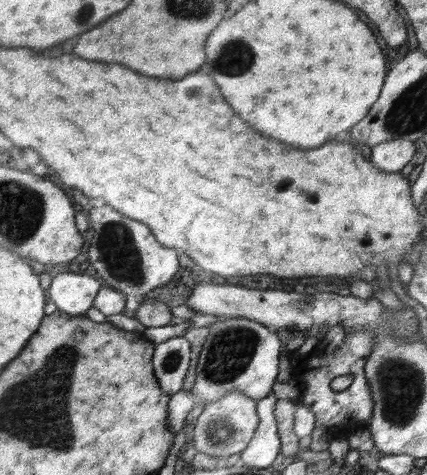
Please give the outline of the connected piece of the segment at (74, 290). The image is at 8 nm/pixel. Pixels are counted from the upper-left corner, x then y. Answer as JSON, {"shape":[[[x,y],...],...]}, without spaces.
{"shape":[[[68,271],[57,274],[46,292],[50,302],[59,310],[80,316],[93,306],[94,298],[103,285],[96,276]]]}

